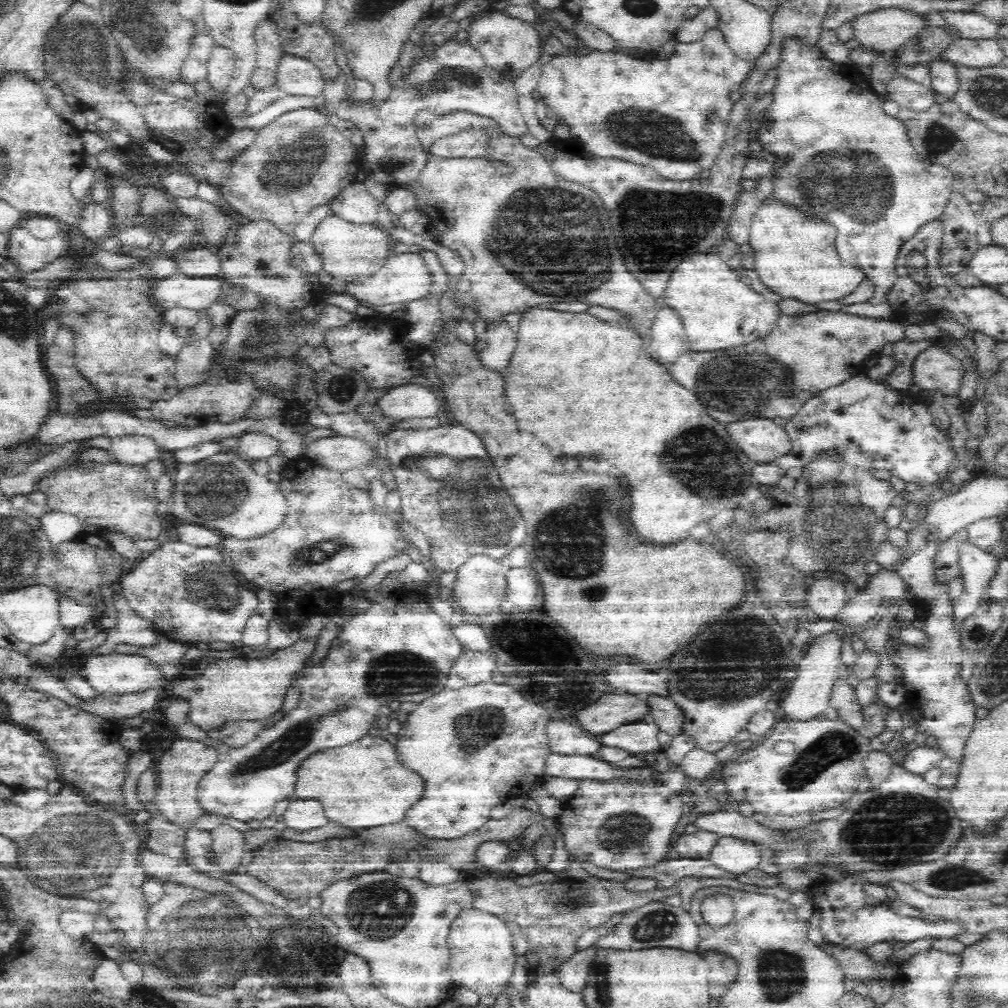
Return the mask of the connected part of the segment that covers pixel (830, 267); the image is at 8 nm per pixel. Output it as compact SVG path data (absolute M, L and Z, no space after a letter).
M773 195L762 199L749 226L749 242L756 254L756 272L782 298L798 298L808 304L840 300L852 294L865 277L858 266L842 262L836 246L836 228L808 218L802 210Z

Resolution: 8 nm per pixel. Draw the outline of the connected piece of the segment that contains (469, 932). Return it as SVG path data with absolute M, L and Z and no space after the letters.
M473 906L462 910L462 914L452 922L448 932L448 948L450 948L450 968L452 978L458 986L478 990L480 996L498 997L513 976L516 967L513 935L505 922L497 916L478 910Z

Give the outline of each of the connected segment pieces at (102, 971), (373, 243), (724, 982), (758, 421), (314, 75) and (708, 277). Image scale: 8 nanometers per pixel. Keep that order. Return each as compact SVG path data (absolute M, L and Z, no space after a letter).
M105 959L101 962L94 974L92 980L96 991L100 991L107 997L115 998L115 1000L133 1000L132 996L135 987L124 978L124 972L120 970L118 964L120 960Z
M331 214L314 229L309 243L322 260L323 274L341 281L354 282L374 274L392 255L390 237L388 232L382 232L374 228L374 225L346 222L346 219Z
M714 949L704 951L704 960L708 962L708 982L710 982L710 994L714 998L720 998L730 982L734 982L736 974L738 974L738 964L732 956L724 954L724 952L716 952Z
M754 418L738 422L738 424L730 424L728 426L730 436L734 438L734 442L738 446L742 446L742 452L758 463L774 463L776 460L783 458L789 454L792 449L789 434L786 432L782 422L768 418Z
M284 53L277 68L277 87L292 96L318 96L325 79L309 59Z
M702 252L692 254L674 268L662 300L661 304L676 310L682 318L690 348L695 352L734 348L752 342L754 338L762 338L776 326L780 316L774 302L764 300L764 296L742 284L734 270L730 270L716 254Z

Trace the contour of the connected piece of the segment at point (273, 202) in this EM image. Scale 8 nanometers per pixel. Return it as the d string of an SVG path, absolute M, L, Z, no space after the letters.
M315 108L293 110L293 112L286 112L282 114L282 116L278 116L274 122L259 130L256 140L254 140L248 148L245 148L242 154L238 156L237 160L234 161L233 174L230 174L228 180L218 188L220 192L219 196L228 202L228 206L232 206L238 214L246 216L248 220L266 220L275 224L283 233L294 236L296 227L309 212L312 212L316 207L328 205L330 200L332 200L332 198L334 198L345 186L356 182L360 178L357 173L358 158L359 150L349 141L349 138L341 133L341 129L338 129L330 122L323 110Z

